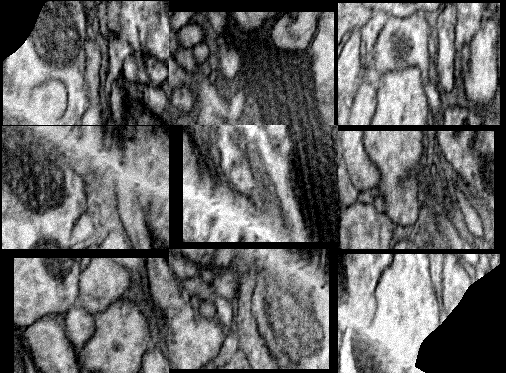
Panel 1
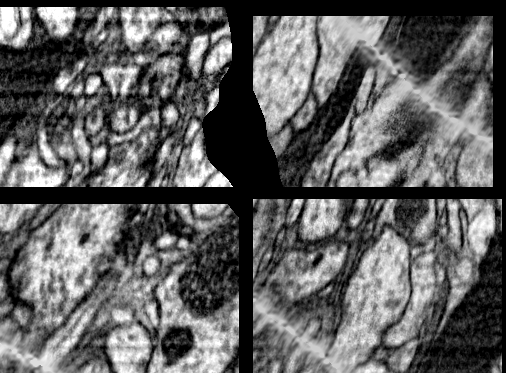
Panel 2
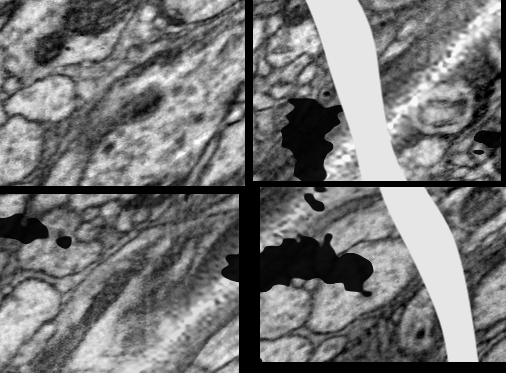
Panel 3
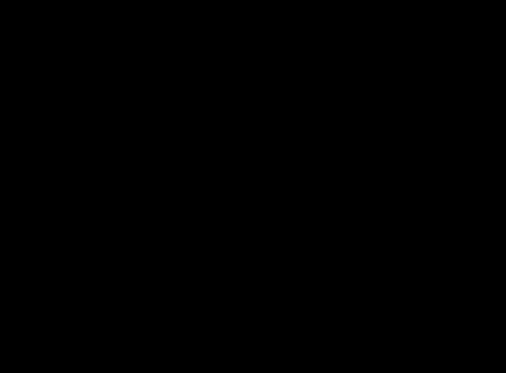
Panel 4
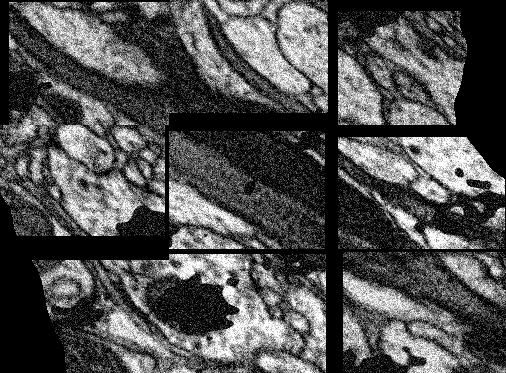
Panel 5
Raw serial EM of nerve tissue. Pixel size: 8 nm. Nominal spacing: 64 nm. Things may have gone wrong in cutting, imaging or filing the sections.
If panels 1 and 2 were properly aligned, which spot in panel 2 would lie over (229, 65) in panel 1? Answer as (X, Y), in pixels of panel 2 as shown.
(58, 83)

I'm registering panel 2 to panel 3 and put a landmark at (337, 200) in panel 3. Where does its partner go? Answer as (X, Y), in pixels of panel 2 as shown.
(458, 302)

